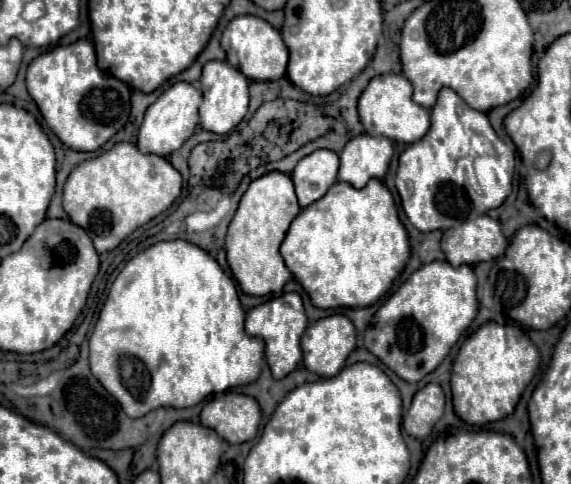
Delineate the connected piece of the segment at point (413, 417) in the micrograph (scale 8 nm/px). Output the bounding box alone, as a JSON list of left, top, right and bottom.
[403,382,445,438]

